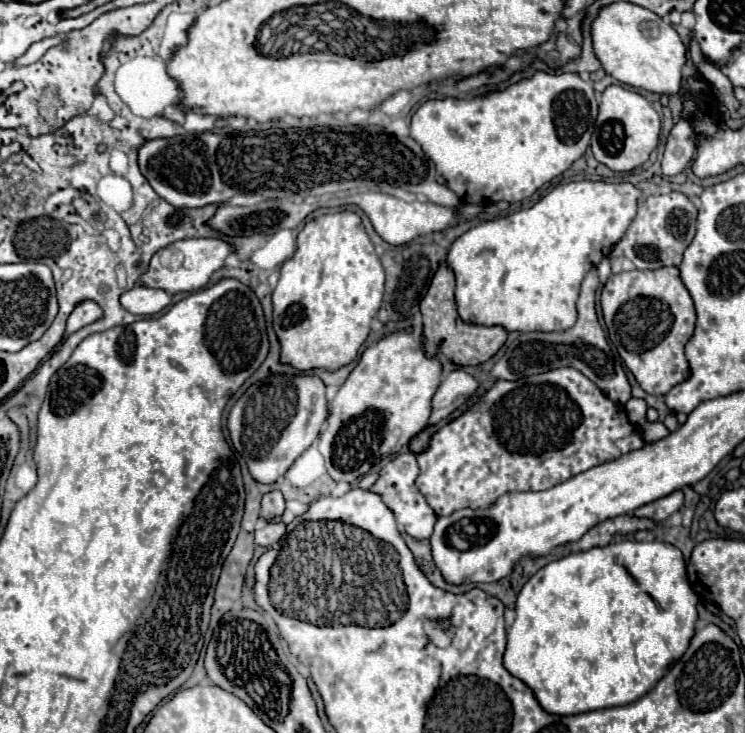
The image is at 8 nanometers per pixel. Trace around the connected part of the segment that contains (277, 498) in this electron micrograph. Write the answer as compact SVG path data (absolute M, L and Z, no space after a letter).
M269 491L265 493L263 501L261 501L261 513L267 521L271 521L273 517L281 517L281 513L285 511L285 499L281 495L281 491Z

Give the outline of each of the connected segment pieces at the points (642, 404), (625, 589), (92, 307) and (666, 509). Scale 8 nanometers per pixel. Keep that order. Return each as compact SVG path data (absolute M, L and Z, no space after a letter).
M632 397L625 404L625 413L633 425L643 425L646 421L648 406L645 400Z
M621 541L621 543L611 543L609 547L593 547L589 551L581 553L571 553L565 555L557 561L547 563L541 567L521 589L517 597L517 617L513 625L507 631L507 651L505 651L505 669L527 683L541 707L547 713L553 715L575 715L575 713L585 713L585 711L595 711L595 709L605 709L605 707L617 707L617 705L629 705L649 693L655 683L667 673L667 669L685 653L689 647L689 641L695 633L695 621L697 621L697 595L693 593L689 581L687 581L687 569L683 555L677 547L663 543L663 541Z
M81 301L81 305L77 305L77 309L73 309L73 313L67 317L67 333L75 333L77 329L97 321L103 317L103 311L99 309L99 305L95 301Z
M675 491L671 493L669 497L661 497L653 503L647 503L643 507L643 513L639 513L639 509L633 513L635 517L645 517L645 519L651 519L655 523L661 523L665 521L671 513L679 511L683 507L683 491Z

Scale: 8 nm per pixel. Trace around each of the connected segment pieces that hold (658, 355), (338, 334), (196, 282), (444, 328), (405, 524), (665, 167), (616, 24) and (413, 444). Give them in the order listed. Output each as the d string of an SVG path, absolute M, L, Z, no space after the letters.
M661 267L655 271L635 269L629 273L611 275L601 291L601 309L611 343L617 347L617 353L621 355L627 369L635 375L637 383L645 393L665 395L671 387L683 383L689 377L689 365L683 347L695 329L695 307L689 291L681 283L677 267Z
M339 211L339 213L327 213L327 215L321 215L317 219L307 221L305 227L297 235L297 251L295 251L295 255L291 259L287 259L283 263L279 283L273 289L273 329L275 329L277 337L279 337L279 343L281 343L281 361L283 363L291 363L299 371L309 371L309 369L317 369L317 367L321 367L321 369L339 369L339 367L351 363L357 357L359 347L363 345L363 341L369 335L371 319L377 315L377 311L381 307L383 283L385 283L385 273L383 273L383 267L381 267L381 261L375 255L373 243L369 239L369 235L365 233L365 229L361 225L361 217L357 213L353 213L353 211Z
M185 239L185 241L175 241L173 245L167 245L163 249L159 249L151 261L145 273L141 273L139 281L145 287L153 287L153 289L163 289L169 295L175 293L191 293L197 291L201 287L207 285L209 277L213 275L213 271L223 267L223 261L227 255L231 255L233 249L221 241L221 239Z
M441 263L437 273L431 279L431 285L427 289L427 295L421 299L421 313L423 313L423 335L425 335L425 353L429 357L443 353L447 355L457 367L467 367L467 365L479 365L487 359L491 359L505 343L507 331L501 325L485 327L485 325L471 325L465 323L457 315L455 307L455 277L453 271L447 263Z
M401 453L397 457L393 457L381 471L379 471L379 479L377 483L371 487L371 491L379 493L383 497L383 501L387 503L387 507L395 513L395 519L399 523L399 527L403 531L407 531L409 535L413 535L415 539L429 539L433 533L433 525L437 521L437 515L433 513L433 509L427 505L425 497L417 491L415 487L415 479L419 475L419 467L417 467L417 459L415 455L409 453Z
M687 119L677 121L667 137L667 145L661 161L663 175L669 177L669 175L681 173L693 159L695 143L697 143L697 133L693 131L691 121Z
M623 1L601 7L591 25L591 39L601 67L617 81L659 95L681 91L681 67L685 65L687 49L671 23L665 23L653 11Z
M435 425L435 427L427 427L427 429L423 429L419 435L415 435L415 437L409 441L409 449L411 449L413 453L421 453L423 449L427 449L429 437L433 435L433 431L435 431L437 427L439 427L439 425Z

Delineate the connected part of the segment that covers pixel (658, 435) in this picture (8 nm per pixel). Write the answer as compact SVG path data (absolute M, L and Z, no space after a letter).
M647 421L647 423L641 427L641 435L643 435L643 441L645 441L645 443L655 443L655 441L667 437L667 435L669 435L669 429L667 429L661 421L655 421L655 423L649 423L649 421Z

